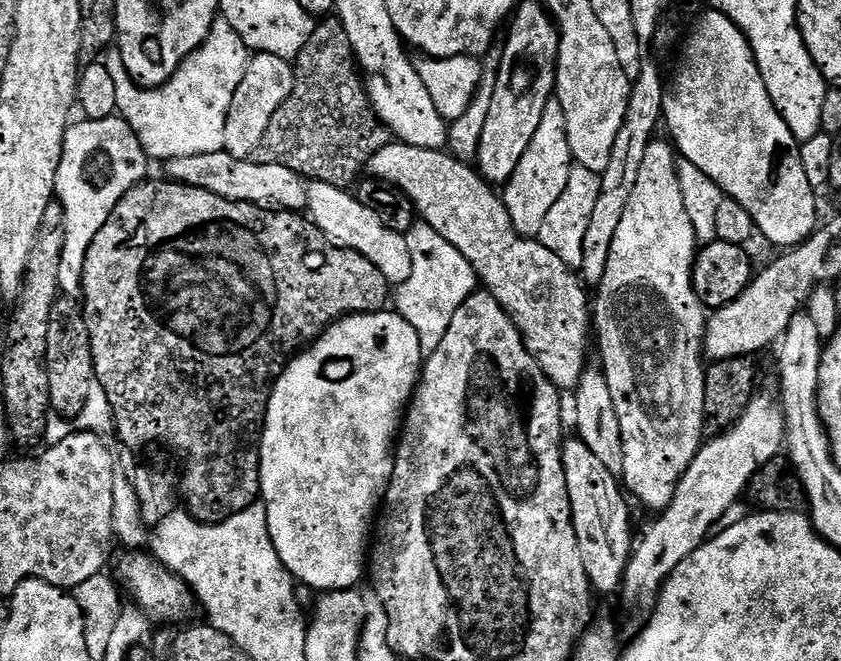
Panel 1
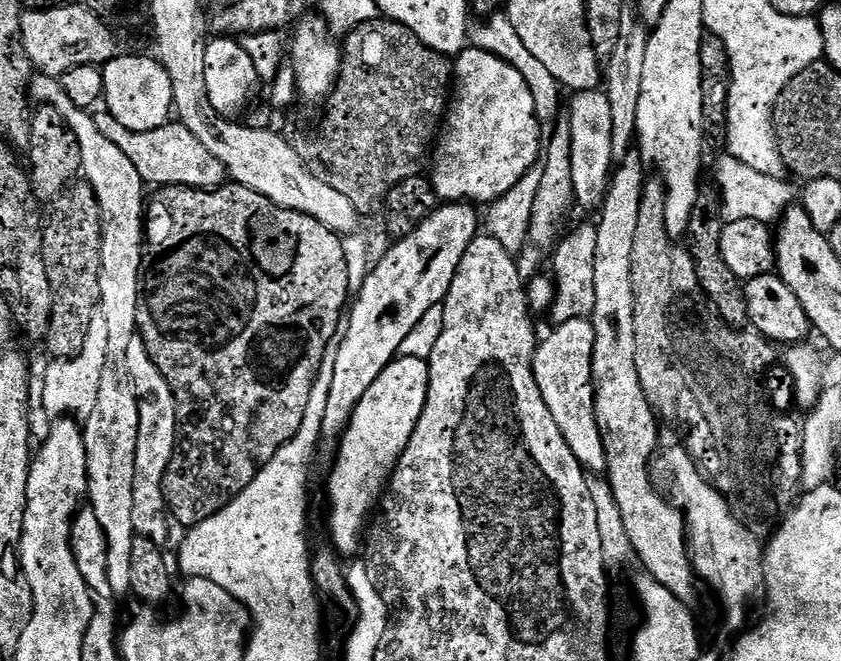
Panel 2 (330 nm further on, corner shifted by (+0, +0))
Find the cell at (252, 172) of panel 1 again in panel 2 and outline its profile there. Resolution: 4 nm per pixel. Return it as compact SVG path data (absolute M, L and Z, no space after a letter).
M106 110L97 111L95 117L98 130L106 134L106 138L110 138L110 142L114 142L114 146L118 146L122 154L130 158L130 162L134 162L134 170L138 170L145 185L211 190L225 183L224 163L214 158L214 154L210 154L210 150L206 150L206 146L202 146L202 142L198 142L198 138L194 138L194 134L190 134L190 130L186 130L184 124L169 122L158 130L131 132Z

